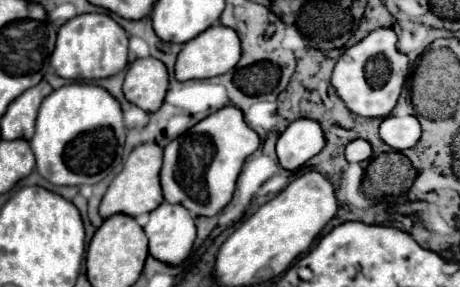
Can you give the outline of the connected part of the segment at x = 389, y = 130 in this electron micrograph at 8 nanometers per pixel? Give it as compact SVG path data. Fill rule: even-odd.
M388 115L380 123L380 137L392 149L398 151L410 149L420 139L420 123L414 115L406 115L406 117Z

